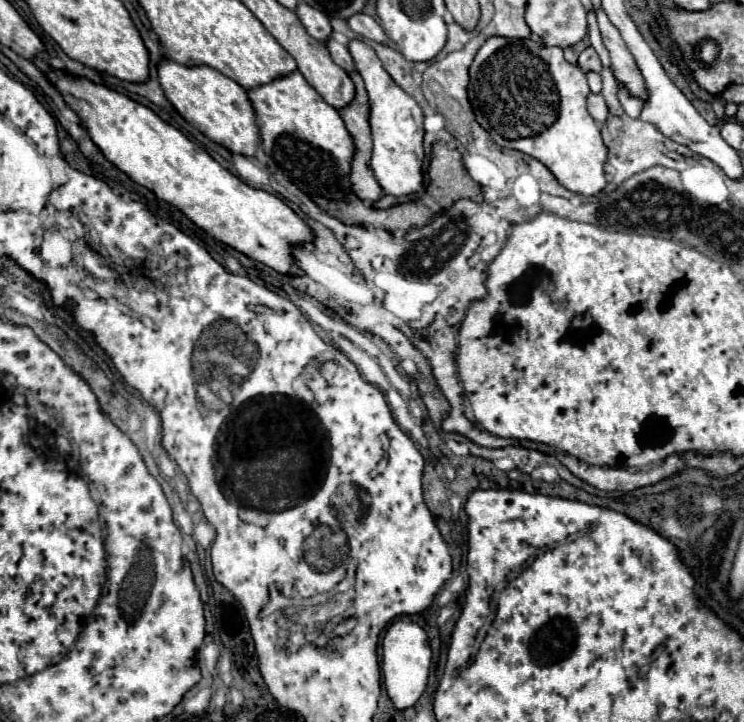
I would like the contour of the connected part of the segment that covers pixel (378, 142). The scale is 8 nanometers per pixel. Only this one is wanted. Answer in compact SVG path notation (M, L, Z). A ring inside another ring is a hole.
M354 39L350 41L348 49L354 57L358 73L362 75L366 83L366 91L370 97L370 127L372 127L372 141L374 141L372 171L386 195L404 197L404 195L418 193L424 185L424 177L422 177L424 115L422 115L422 109L406 91L402 91L394 83L394 79L386 73L378 55L368 43Z

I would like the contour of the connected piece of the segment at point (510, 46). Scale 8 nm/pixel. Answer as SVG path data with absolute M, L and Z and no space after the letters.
M490 37L478 51L470 67L468 95L476 121L490 133L490 137L508 149L518 149L544 163L552 175L570 191L578 195L598 195L606 187L606 145L602 141L596 121L586 109L590 89L586 75L564 59L560 47L540 47L532 39L504 39Z

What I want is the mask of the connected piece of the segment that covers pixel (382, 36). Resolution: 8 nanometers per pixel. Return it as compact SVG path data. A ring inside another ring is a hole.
M356 13L348 19L348 25L352 31L356 31L358 35L362 35L364 39L370 39L370 41L378 41L382 45L388 45L388 35L384 33L384 29L366 13Z

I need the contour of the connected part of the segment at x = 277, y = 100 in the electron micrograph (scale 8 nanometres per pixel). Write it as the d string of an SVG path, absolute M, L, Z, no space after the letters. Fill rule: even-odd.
M292 73L272 83L248 91L256 109L266 165L280 183L290 183L310 197L346 199L350 189L350 157L354 157L354 141L338 117L338 109L328 105L314 87L302 77Z

